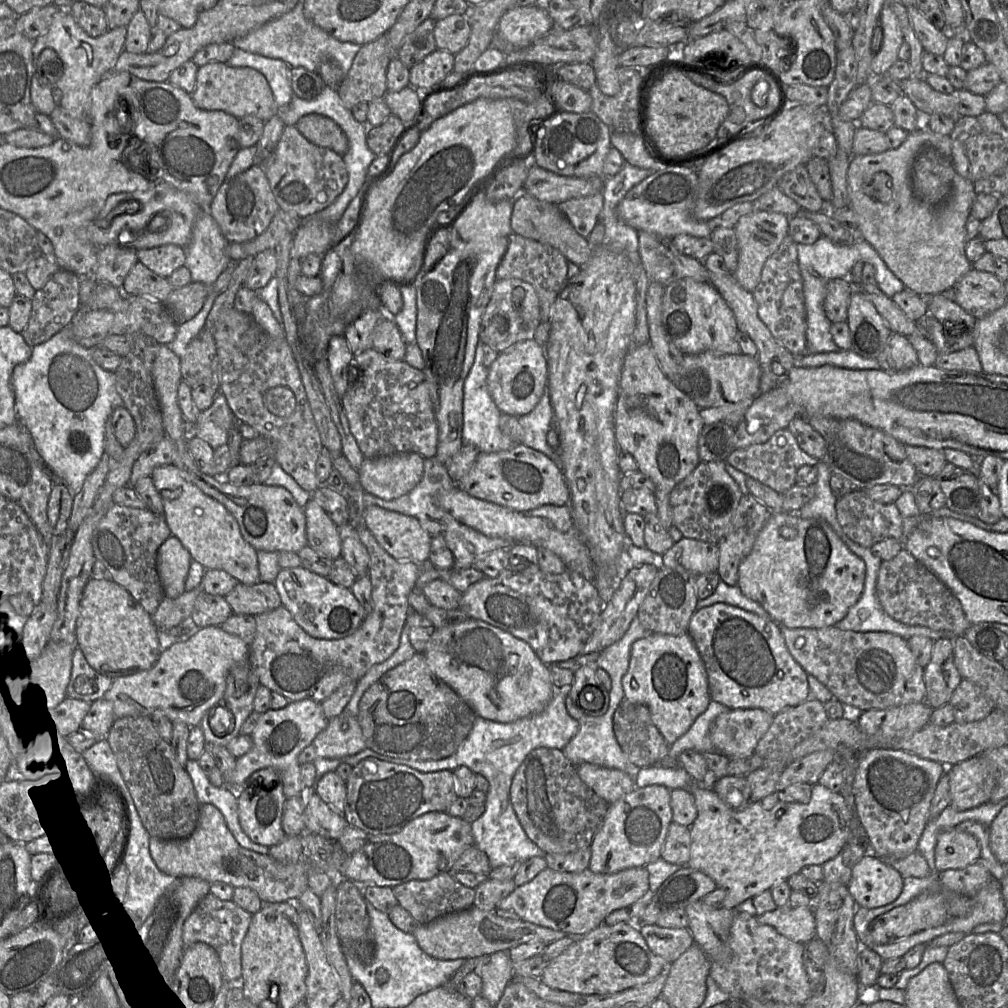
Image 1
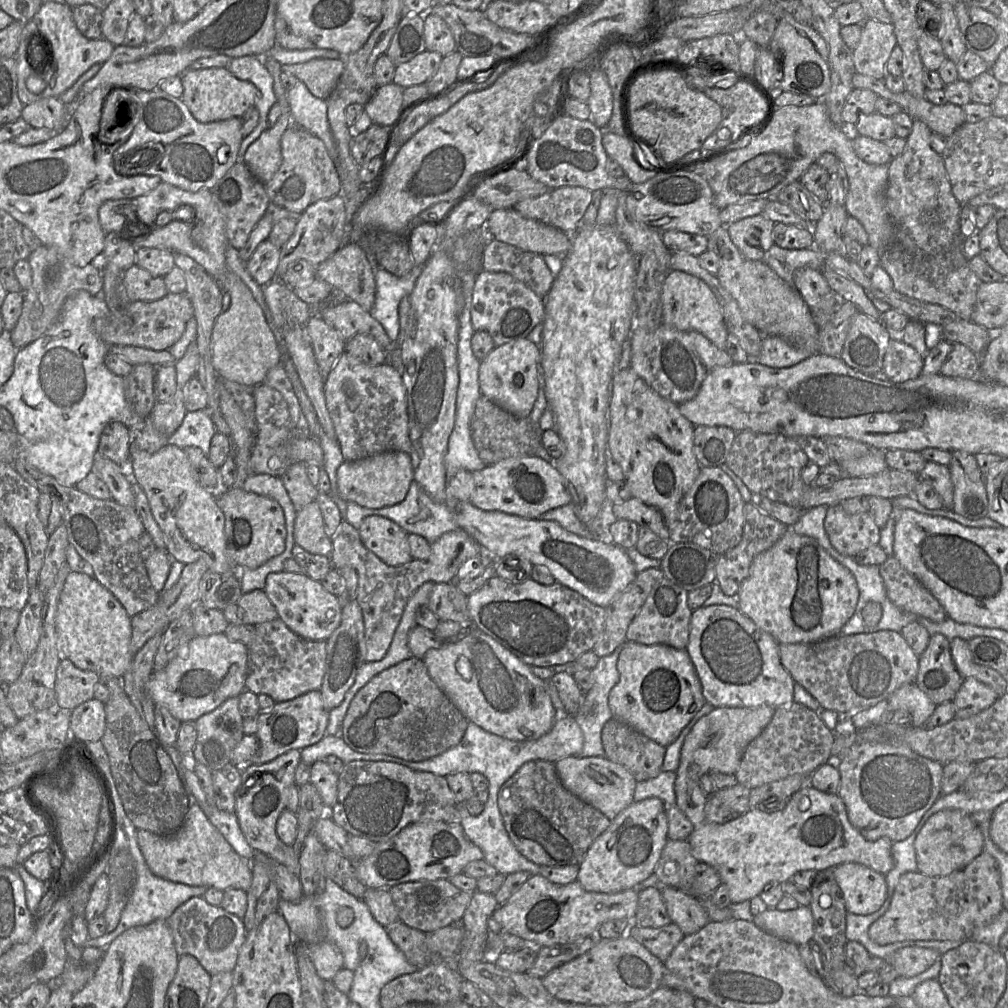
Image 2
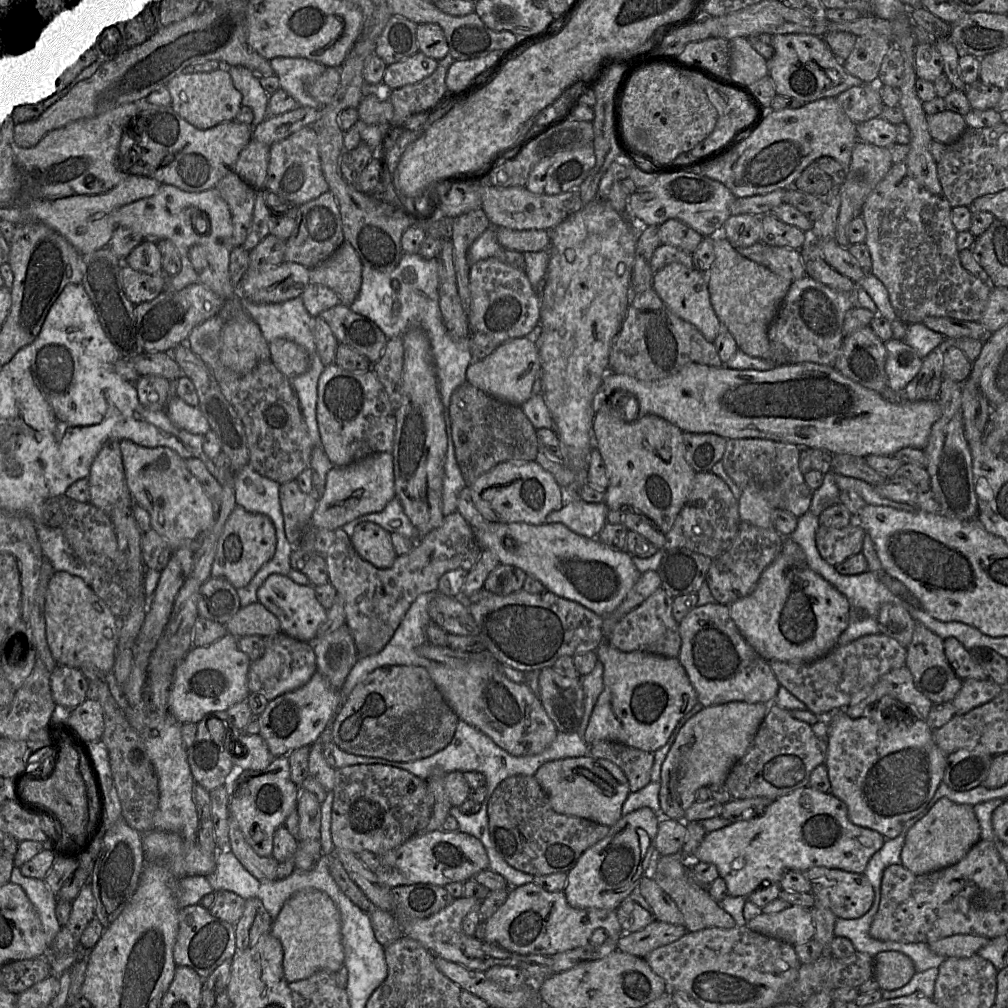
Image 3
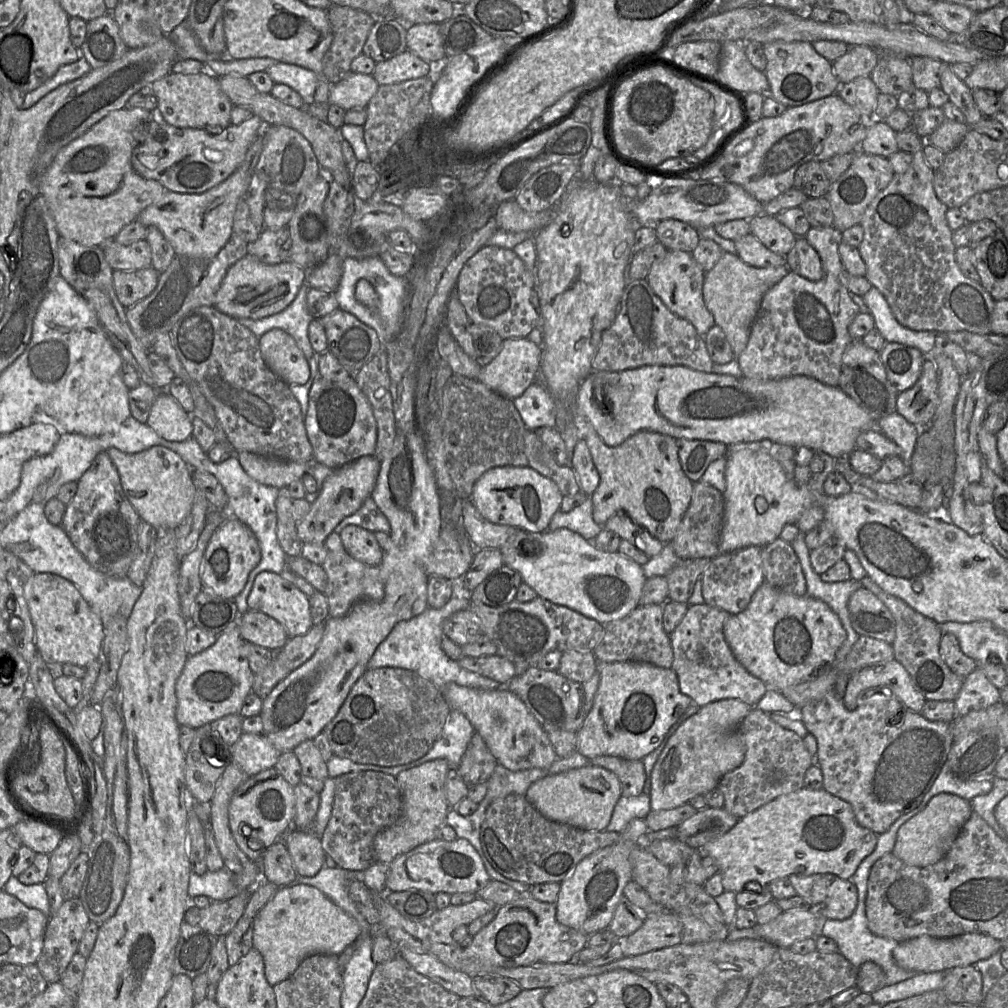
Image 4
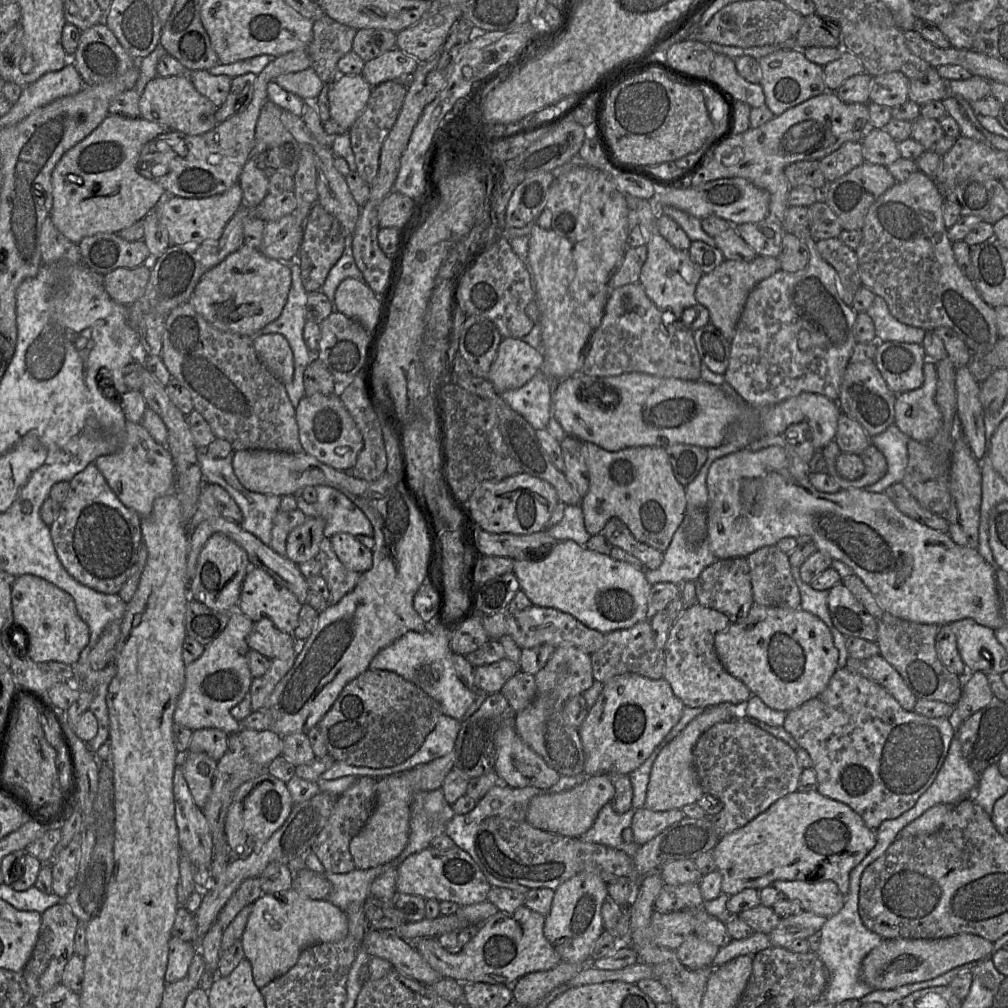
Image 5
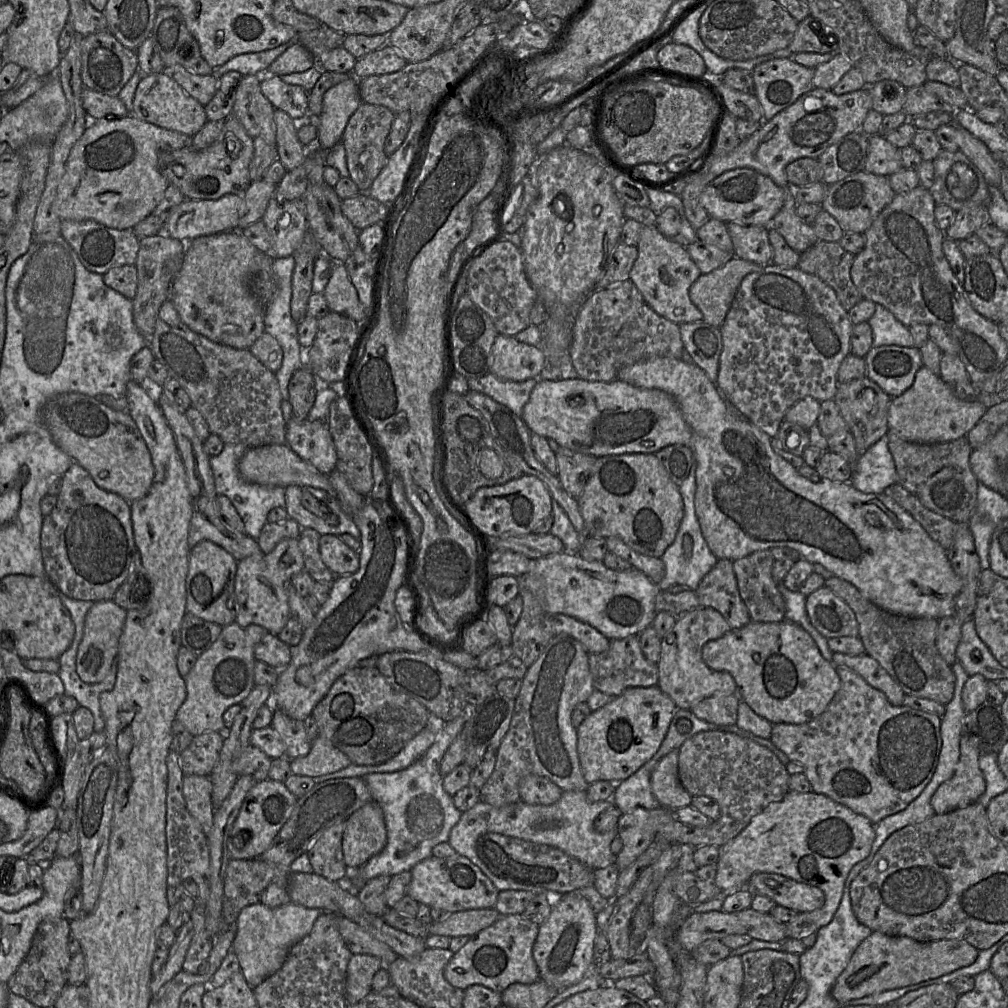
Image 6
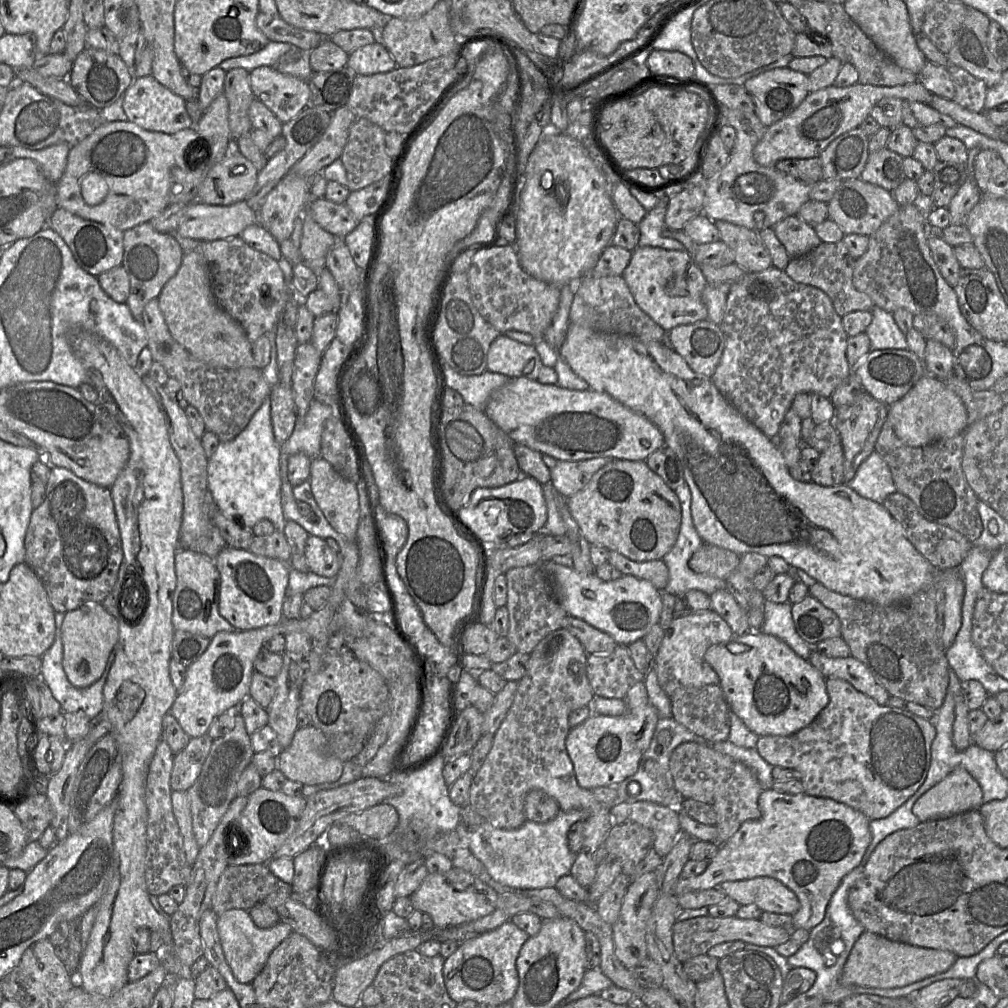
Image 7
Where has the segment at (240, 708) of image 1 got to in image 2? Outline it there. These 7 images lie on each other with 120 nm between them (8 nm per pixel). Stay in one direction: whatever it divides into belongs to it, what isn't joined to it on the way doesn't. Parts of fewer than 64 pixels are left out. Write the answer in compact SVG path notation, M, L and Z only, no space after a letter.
M232 697L196 721L197 740L192 755L212 772L231 762L231 753L245 735L239 697Z

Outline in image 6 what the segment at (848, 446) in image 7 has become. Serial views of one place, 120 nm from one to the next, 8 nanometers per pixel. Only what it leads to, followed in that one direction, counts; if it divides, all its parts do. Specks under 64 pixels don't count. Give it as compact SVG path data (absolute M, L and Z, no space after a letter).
M867 376L838 384L834 400L848 430L854 437L859 456L862 456L870 446L887 434L889 406L892 398Z

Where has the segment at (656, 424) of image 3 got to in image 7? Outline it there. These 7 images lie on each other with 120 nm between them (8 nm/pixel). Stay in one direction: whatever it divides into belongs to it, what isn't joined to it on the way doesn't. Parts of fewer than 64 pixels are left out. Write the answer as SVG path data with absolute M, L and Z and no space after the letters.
M613 459L610 463L598 470L581 491L567 499L567 506L572 517L577 522L581 533L590 545L598 545L607 548L609 551L616 551L636 562L662 559L676 543L682 520L681 504L676 492L669 488L661 477L651 471L645 461Z

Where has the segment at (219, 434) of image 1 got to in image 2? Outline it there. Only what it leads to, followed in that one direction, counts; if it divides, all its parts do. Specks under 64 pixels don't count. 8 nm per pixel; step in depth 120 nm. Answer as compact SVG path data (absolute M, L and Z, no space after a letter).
M207 407L204 410L187 412L180 427L169 437L168 444L183 450L188 447L198 447L208 456L215 433L212 412Z

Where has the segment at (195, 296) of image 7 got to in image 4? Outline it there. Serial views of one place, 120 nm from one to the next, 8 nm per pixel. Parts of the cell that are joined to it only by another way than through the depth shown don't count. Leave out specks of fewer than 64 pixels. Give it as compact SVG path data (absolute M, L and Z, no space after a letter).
M251 254L234 263L227 271L216 294L214 307L230 317L261 319L283 311L306 284L306 270L292 262L269 265Z

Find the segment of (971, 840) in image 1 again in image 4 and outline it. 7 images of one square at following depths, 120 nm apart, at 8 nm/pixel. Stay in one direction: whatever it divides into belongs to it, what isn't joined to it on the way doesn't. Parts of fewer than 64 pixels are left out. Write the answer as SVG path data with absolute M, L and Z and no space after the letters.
M949 793L936 795L922 812L899 828L892 853L910 866L926 867L935 864L948 852L972 812L968 800Z

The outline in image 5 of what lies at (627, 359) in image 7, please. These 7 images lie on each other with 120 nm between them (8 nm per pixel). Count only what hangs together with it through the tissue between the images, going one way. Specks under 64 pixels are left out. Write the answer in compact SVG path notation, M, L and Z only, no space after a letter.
M768 446L760 449L747 447L716 459L709 468L706 484L708 491L706 506L707 537L716 559L747 557L750 553L763 546L775 545L784 537L797 538L798 536L807 535L811 537L817 550L827 553L832 559L839 560L848 565L854 575L864 582L879 606L894 616L916 623L936 624L937 626L950 624L965 618L972 619L978 624L994 630L1002 627L1004 624L996 589L995 574L997 567L989 564L977 549L960 546L951 539L948 533L935 530L905 515L884 492L868 492L863 488L854 487L841 489L835 493L819 491L809 482L808 478L799 478L792 474L788 455L779 446Z

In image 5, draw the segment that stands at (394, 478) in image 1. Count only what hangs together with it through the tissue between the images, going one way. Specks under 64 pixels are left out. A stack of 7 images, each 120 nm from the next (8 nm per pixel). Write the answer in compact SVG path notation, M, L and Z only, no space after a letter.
M306 517L303 524L295 527L286 539L286 558L295 564L316 558L321 541L325 538L326 520L323 517Z

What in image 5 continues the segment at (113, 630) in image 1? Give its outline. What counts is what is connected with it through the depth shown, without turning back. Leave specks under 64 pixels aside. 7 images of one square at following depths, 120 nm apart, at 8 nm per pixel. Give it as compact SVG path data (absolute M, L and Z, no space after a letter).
M31 574L17 576L11 590L11 608L14 626L7 627L7 636L10 632L15 640L15 647L20 647L16 635L22 635L20 628L23 628L28 635L29 651L27 656L36 663L60 662L67 665L76 664L82 650L86 647L90 639L88 625L79 616L73 597L58 588L54 584Z

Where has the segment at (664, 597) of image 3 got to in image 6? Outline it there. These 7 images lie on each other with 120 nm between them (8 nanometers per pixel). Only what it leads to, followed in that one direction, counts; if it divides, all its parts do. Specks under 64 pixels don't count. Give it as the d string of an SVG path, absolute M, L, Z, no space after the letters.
M638 635L611 640L606 651L590 653L588 662L594 689L605 694L617 697L629 687L649 687L656 686L658 683L657 664L648 661L644 657L639 645Z

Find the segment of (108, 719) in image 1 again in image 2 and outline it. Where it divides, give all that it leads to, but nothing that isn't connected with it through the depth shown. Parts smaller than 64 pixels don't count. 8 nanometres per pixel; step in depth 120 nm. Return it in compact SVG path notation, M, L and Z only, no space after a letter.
M90 699L70 711L70 732L86 742L99 741L106 727L105 703Z

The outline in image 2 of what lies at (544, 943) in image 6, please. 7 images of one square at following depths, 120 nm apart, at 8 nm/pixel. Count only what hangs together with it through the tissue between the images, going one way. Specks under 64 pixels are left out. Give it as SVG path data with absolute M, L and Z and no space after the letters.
M656 797L633 802L621 811L589 847L579 865L577 881L586 891L618 893L637 886L651 876L668 840L664 803Z

